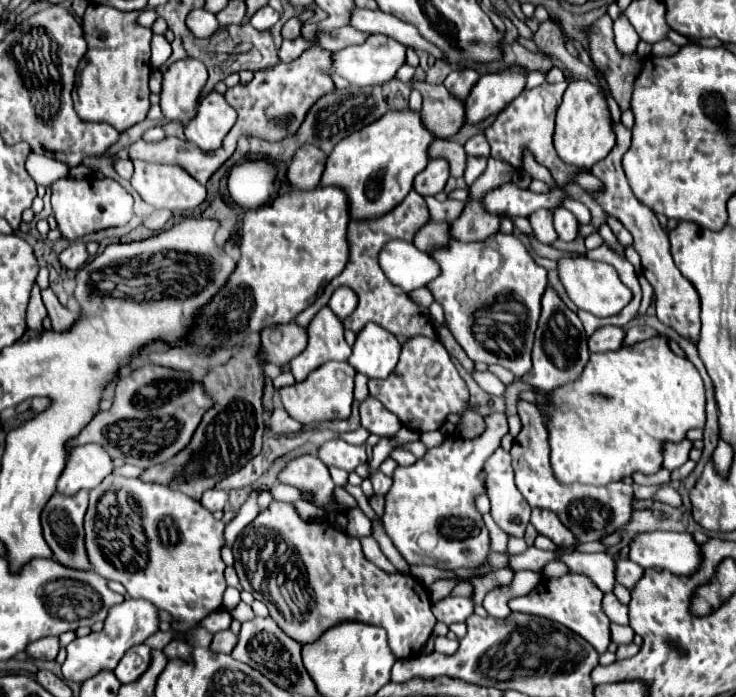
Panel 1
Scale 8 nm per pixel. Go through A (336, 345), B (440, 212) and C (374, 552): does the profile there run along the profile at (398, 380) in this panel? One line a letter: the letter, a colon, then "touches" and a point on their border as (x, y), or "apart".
A: apart
B: apart
C: apart

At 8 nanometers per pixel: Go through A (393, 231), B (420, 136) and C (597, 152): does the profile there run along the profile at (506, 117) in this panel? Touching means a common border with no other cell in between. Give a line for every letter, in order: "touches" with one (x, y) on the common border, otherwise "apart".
A: apart
B: apart
C: touches (554, 132)

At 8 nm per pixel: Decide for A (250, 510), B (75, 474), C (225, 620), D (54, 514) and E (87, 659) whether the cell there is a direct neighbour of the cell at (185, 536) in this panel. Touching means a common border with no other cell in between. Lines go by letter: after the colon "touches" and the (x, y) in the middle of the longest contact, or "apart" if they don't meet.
A: touches (222, 547)
B: touches (100, 482)
C: touches (207, 616)
D: touches (84, 532)
E: touches (145, 600)

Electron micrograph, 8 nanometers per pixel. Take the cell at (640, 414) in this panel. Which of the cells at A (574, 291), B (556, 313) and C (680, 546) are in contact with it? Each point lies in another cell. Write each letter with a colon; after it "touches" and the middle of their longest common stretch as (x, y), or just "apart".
A: apart
B: touches (576, 380)
C: apart

